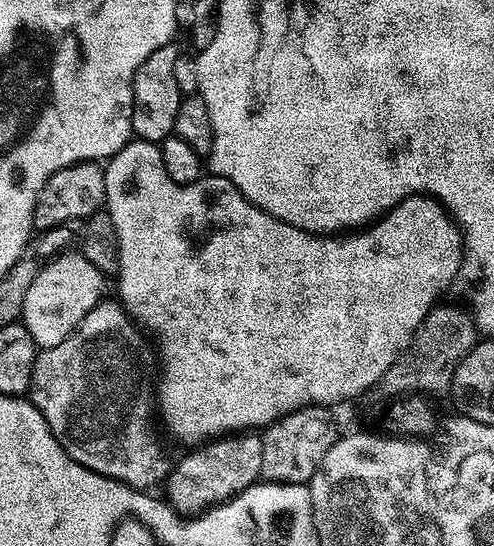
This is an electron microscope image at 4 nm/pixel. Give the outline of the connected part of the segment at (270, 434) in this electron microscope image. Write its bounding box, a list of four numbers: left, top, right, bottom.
[261,407,338,483]

